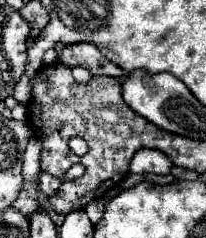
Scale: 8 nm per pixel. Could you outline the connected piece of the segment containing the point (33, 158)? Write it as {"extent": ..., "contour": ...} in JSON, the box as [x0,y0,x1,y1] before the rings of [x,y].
{"extent":[22,136,42,180],"contour":[[[36,136],[30,138],[30,144],[24,152],[24,164],[22,164],[22,176],[24,180],[38,180],[40,178],[40,152],[42,152],[42,144]]]}

